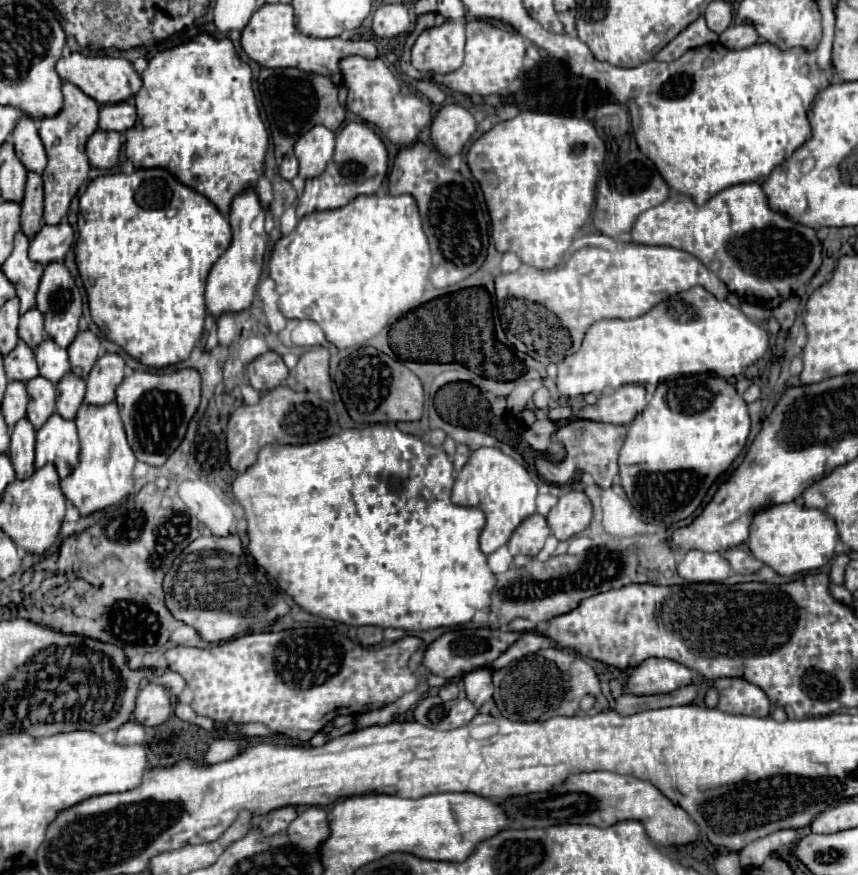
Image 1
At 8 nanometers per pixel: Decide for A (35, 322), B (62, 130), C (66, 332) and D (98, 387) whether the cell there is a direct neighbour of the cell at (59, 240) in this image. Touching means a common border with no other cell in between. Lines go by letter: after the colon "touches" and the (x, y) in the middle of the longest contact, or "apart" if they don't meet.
A: apart
B: touches (56, 223)
C: touches (54, 262)
D: apart

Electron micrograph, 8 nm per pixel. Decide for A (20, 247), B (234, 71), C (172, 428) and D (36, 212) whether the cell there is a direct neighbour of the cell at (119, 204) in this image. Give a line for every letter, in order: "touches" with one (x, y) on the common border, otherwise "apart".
A: apart
B: touches (186, 186)
C: touches (156, 370)
D: apart

